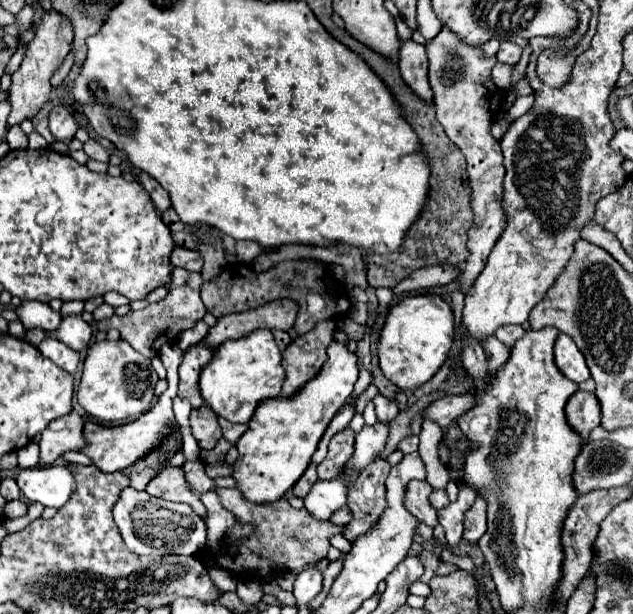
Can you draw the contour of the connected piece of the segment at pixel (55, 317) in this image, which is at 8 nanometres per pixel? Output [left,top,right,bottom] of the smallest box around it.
[16,301,62,333]

